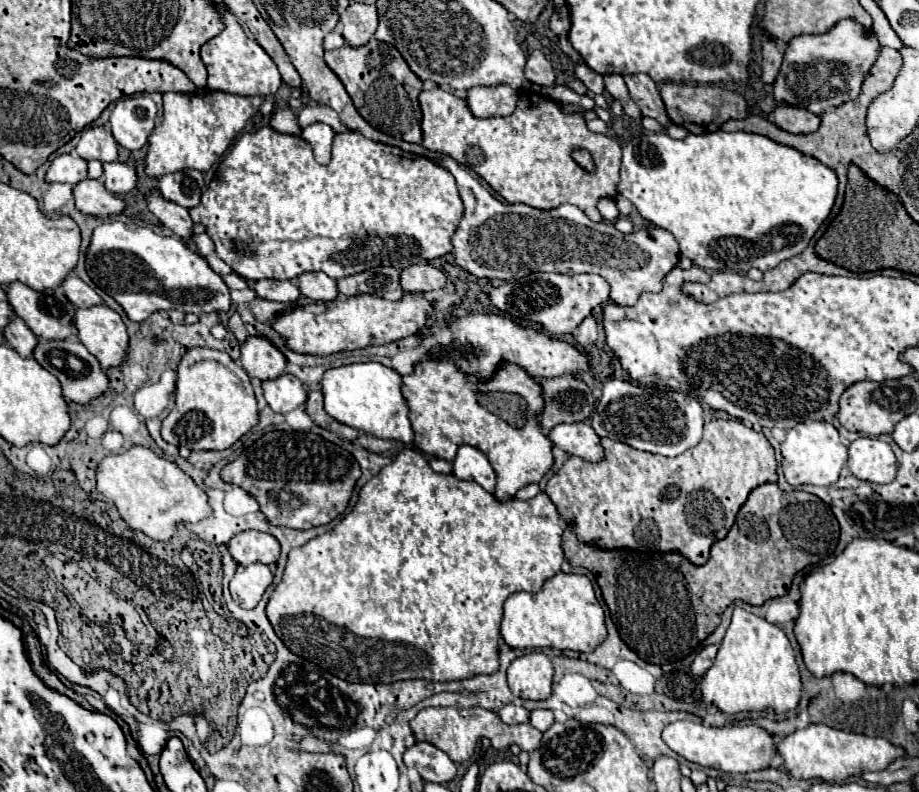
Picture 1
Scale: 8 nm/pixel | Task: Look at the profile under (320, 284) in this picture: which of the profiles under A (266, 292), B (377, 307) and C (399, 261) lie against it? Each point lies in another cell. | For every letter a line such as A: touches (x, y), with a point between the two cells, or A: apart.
A: touches (299, 289)
B: touches (322, 300)
C: touches (316, 271)

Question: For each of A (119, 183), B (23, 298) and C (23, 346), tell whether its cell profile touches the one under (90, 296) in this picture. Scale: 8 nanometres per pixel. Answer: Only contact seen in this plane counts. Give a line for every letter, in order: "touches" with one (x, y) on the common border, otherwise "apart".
A: apart
B: touches (69, 299)
C: apart

